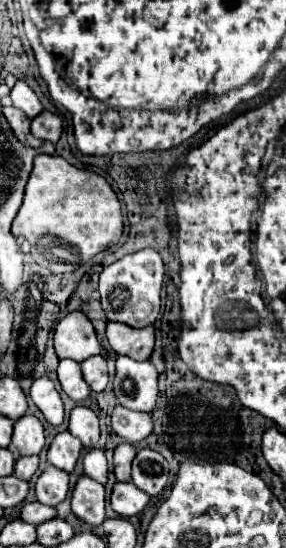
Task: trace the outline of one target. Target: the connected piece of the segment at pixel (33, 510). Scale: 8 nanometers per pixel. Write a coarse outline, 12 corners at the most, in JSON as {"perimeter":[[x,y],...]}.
{"perimeter":[[38,501],[22,507],[24,521],[40,525],[54,519],[54,507]]}

